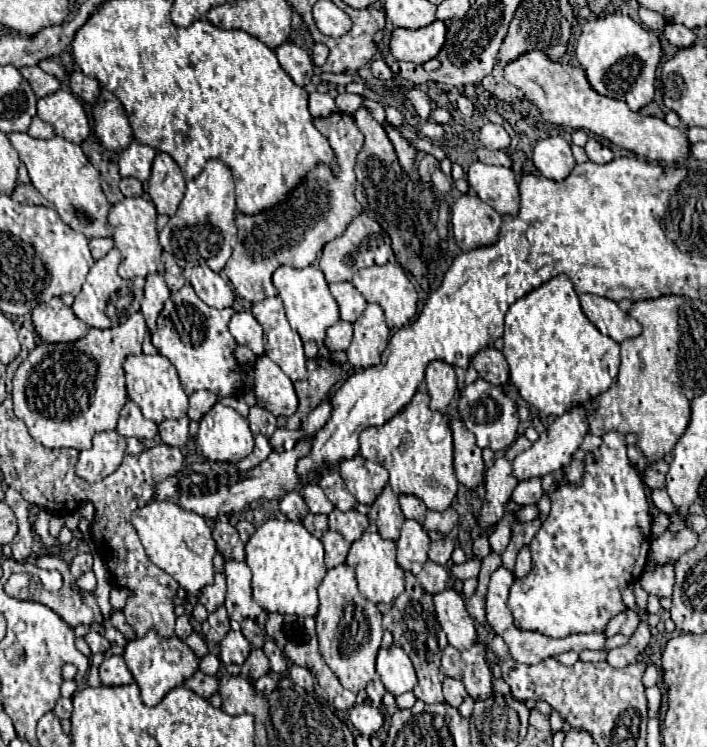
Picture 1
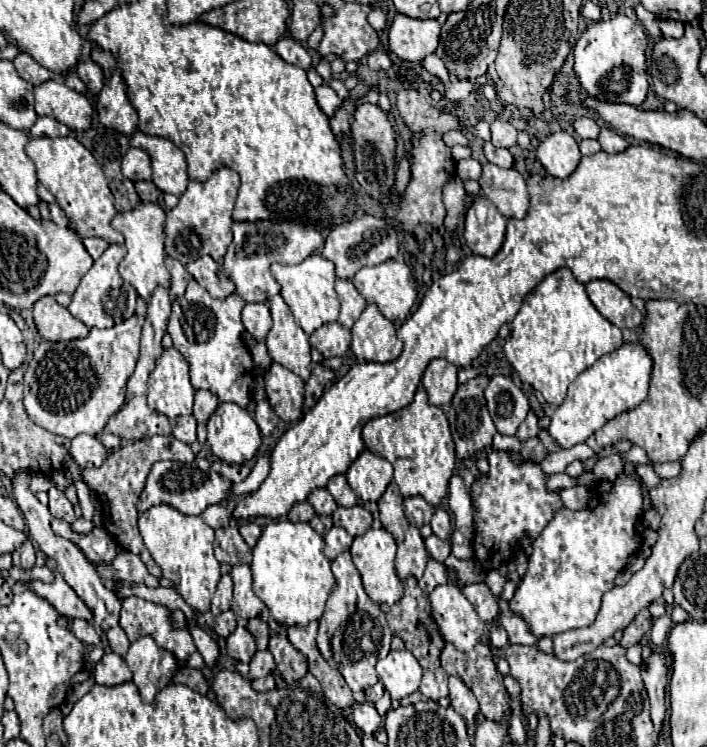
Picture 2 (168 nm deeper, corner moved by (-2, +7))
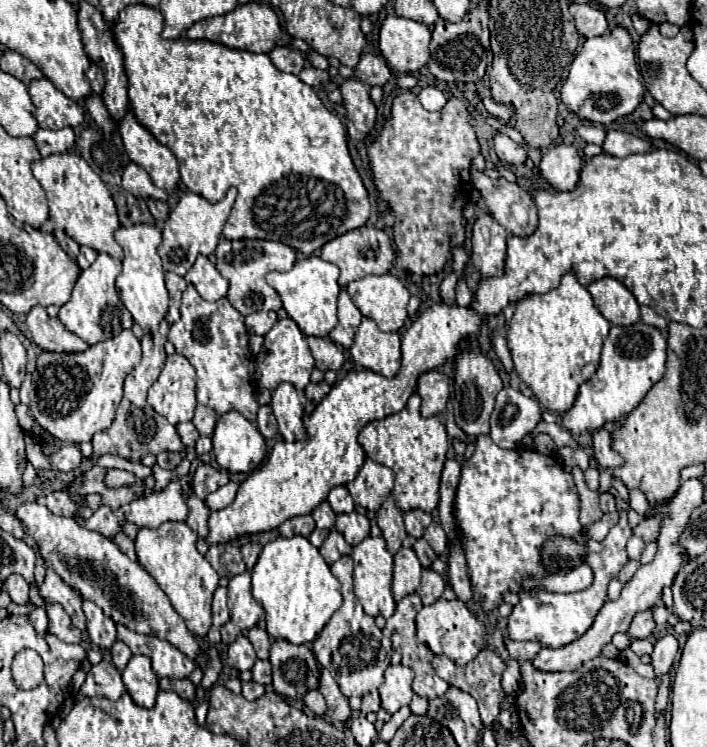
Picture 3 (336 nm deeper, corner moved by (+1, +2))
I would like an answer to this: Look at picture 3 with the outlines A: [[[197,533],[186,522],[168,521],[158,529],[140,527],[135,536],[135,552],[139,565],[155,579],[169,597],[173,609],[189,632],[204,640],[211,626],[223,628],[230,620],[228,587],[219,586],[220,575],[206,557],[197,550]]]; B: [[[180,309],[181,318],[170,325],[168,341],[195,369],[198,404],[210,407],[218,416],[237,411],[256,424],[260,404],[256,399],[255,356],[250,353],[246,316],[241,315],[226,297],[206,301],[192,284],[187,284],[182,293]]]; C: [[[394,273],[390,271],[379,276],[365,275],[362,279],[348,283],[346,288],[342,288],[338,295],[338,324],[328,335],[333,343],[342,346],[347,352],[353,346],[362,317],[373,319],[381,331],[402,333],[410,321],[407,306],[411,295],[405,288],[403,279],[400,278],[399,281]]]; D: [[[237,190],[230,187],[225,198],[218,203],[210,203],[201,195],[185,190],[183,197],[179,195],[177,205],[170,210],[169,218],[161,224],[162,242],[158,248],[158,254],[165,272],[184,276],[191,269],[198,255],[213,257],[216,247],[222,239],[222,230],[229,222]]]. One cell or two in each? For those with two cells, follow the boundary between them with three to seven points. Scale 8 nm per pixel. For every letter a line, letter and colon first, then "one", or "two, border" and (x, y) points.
A: two, border (218, 585), (213, 591), (211, 600), (212, 625)
B: one
C: two, border (346, 288), (345, 290), (350, 300), (363, 316)
D: one

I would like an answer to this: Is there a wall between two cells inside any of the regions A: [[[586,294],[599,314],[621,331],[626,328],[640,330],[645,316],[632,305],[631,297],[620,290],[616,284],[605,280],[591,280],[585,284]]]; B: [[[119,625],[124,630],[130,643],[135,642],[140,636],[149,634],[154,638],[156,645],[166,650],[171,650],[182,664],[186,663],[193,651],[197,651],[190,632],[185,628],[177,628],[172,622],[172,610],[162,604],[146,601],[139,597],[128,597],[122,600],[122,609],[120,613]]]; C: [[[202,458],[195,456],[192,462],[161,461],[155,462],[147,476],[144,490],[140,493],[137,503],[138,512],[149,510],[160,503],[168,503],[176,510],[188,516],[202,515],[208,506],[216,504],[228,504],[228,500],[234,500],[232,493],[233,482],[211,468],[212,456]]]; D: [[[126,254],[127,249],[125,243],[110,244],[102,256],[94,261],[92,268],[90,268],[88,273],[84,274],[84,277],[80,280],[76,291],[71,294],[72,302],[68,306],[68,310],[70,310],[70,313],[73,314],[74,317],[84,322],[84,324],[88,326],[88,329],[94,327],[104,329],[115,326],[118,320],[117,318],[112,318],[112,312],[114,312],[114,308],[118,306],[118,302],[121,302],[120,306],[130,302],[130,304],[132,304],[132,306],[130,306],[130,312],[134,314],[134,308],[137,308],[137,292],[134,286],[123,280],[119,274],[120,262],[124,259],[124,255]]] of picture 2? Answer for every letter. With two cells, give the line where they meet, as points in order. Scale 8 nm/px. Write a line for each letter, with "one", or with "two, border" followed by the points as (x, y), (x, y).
A: one
B: one
C: one
D: one

